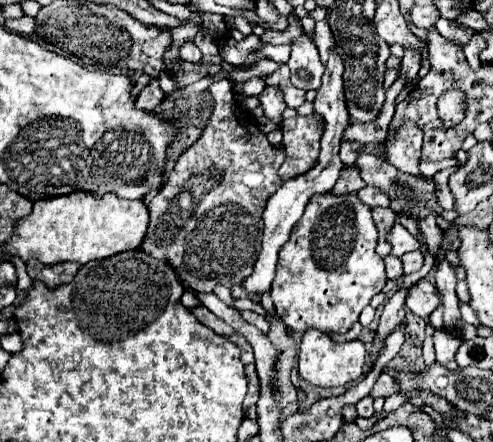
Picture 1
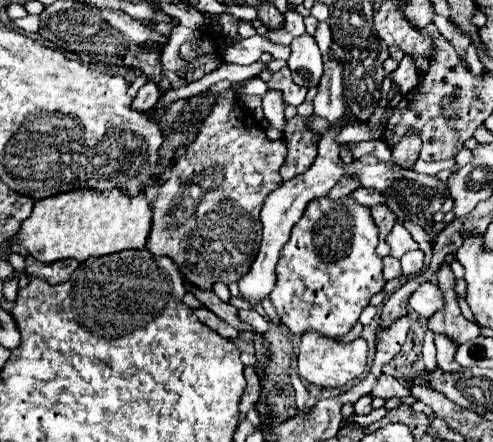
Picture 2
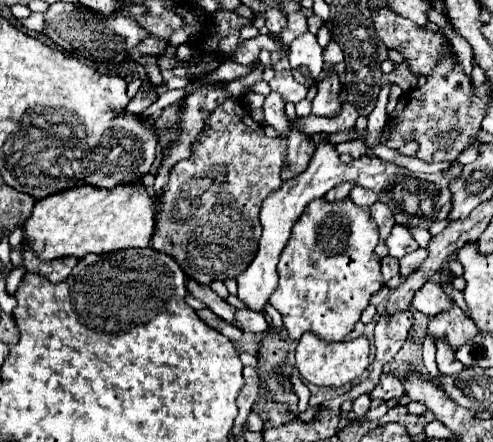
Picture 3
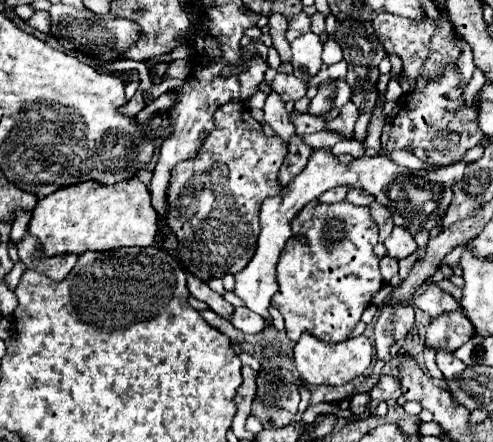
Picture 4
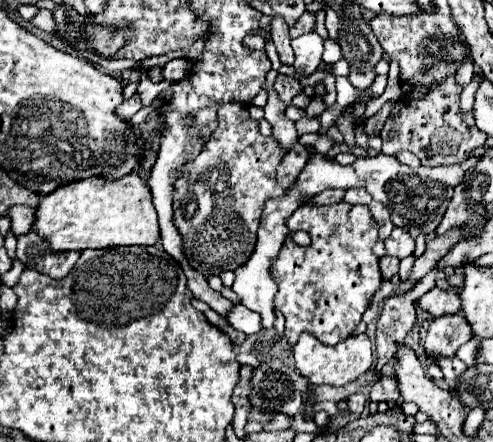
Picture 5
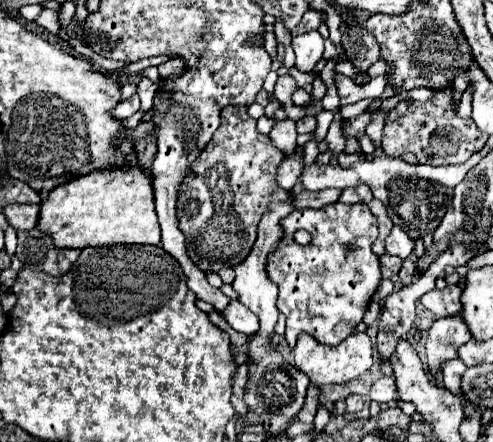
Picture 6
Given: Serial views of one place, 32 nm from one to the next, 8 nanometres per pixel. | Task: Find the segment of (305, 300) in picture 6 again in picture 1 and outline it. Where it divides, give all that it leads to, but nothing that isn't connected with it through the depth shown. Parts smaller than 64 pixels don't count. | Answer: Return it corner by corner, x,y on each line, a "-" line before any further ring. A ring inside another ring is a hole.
332,192
312,196
302,220
294,226
290,240
282,246
278,256
276,278
272,282
272,300
276,314
294,332
306,332
316,328
324,334
340,332
346,334
356,322
364,306
384,288
386,270
384,260
374,252
378,230
372,222
372,210
358,200
356,192
334,196

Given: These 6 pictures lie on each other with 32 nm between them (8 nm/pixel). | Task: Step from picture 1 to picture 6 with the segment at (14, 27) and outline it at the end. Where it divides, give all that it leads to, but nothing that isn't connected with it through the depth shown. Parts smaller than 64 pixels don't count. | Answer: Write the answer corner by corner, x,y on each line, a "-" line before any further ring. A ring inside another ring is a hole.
44,8
44,10
40,12
40,16
38,16
34,22
36,22
38,26
42,26
44,30
52,32
52,34
58,34
58,30
60,30
60,24
58,24
58,12
56,12
56,10

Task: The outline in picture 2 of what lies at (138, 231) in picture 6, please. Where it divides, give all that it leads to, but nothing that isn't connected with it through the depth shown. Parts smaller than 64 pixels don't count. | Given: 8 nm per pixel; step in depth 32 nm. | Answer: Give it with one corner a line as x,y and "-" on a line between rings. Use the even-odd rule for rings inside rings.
74,190
50,196
38,200
32,214
20,224
16,252
24,258
32,256
44,264
52,264
66,258
84,262
88,258
100,258
120,250
144,248
144,240
152,224
150,212
146,196
128,198
118,190

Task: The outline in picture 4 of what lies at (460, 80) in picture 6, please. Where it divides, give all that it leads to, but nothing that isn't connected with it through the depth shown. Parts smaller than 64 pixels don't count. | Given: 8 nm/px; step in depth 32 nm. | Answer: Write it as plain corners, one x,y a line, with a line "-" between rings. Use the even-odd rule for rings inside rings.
456,38
456,44
458,44
458,48
460,48
460,58
458,58
458,68
460,68
460,72
462,72
462,76
464,76
464,80
470,80
470,76
472,76
472,72
474,72
474,62
472,62
472,48
468,46
468,42
466,40
462,40
462,38

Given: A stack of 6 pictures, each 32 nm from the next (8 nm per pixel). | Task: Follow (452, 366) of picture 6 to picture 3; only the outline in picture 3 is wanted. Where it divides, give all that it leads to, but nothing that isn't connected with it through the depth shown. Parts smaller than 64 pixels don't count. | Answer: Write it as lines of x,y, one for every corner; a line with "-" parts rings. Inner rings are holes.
438,338
438,340
436,340
436,348
438,348
436,362
438,362
438,370
440,370
440,372
444,372
444,374
462,372
464,366
454,358
454,348
452,348
444,338

